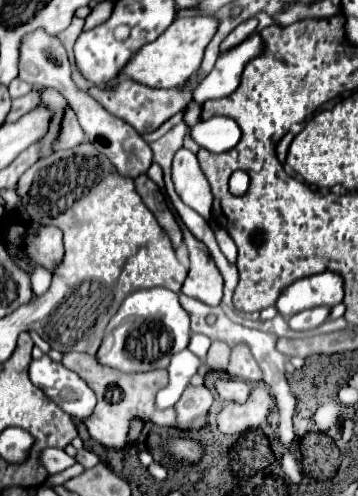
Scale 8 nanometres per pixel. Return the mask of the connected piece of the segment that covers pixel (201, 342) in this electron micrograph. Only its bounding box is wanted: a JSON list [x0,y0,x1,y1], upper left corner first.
[188,334,210,360]

